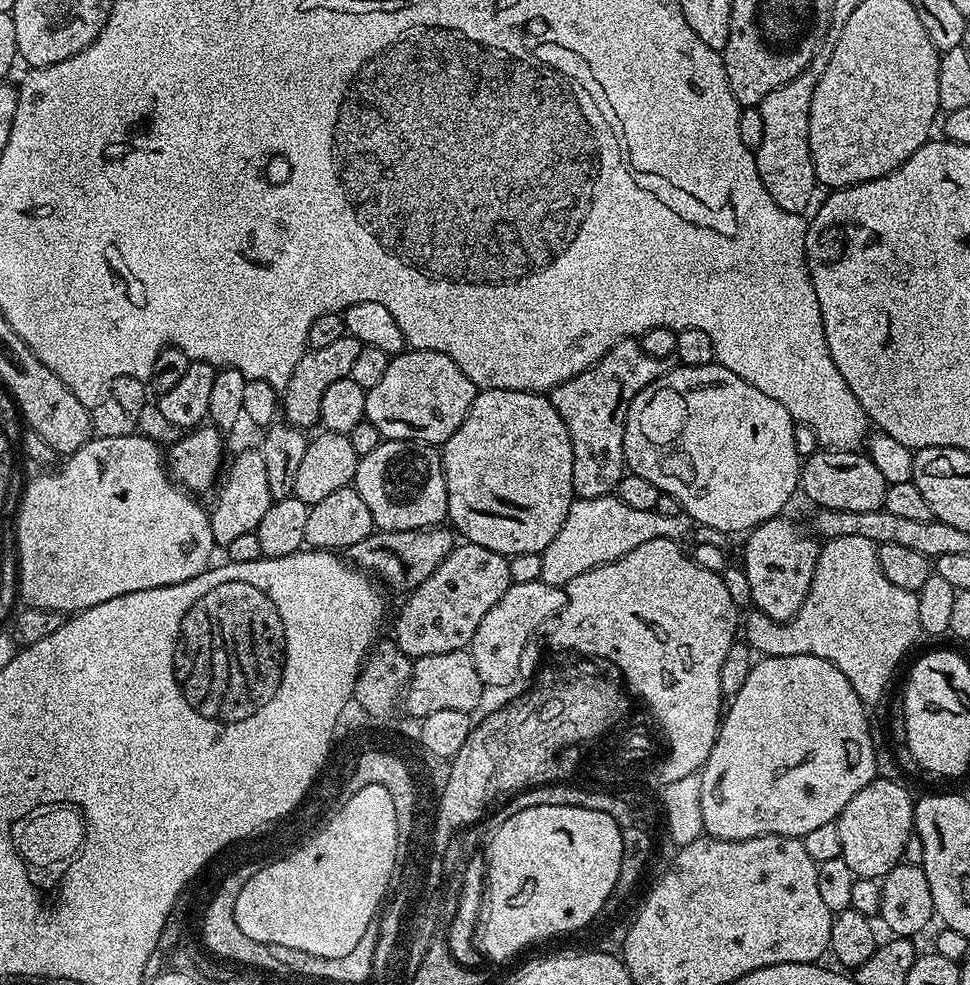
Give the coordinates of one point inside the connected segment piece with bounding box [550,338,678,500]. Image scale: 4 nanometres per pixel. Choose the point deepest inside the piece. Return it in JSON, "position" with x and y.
{"position":[594,405]}

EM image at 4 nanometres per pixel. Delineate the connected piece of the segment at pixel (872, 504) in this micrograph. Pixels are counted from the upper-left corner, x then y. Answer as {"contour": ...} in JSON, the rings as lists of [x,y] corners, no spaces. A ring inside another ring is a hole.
{"contour":[[[818,450],[803,461],[800,469],[800,488],[816,503],[817,509],[878,510],[884,506],[888,485],[878,466],[860,450]]]}

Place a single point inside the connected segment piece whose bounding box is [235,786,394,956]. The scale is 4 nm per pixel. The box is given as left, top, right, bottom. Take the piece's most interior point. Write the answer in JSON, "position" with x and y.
{"position":[320,898]}

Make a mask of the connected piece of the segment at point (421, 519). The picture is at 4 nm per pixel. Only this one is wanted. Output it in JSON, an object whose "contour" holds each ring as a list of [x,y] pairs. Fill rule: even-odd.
{"contour":[[[381,439],[370,454],[360,457],[354,487],[370,509],[373,525],[381,532],[429,529],[445,523],[448,495],[444,461],[441,453],[431,444]]]}

